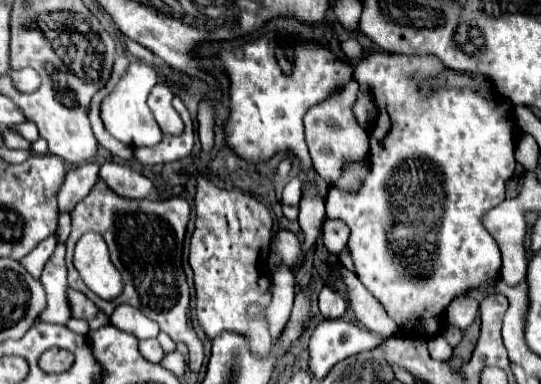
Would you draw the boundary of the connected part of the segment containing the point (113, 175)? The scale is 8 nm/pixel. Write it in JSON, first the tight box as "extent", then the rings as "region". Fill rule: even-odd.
{"extent":[100,161,155,200],"region":[[[107,161],[100,168],[100,178],[108,184],[110,190],[114,190],[122,198],[140,200],[151,197],[155,185],[150,178],[141,172],[136,172],[128,166],[113,161]]]}

